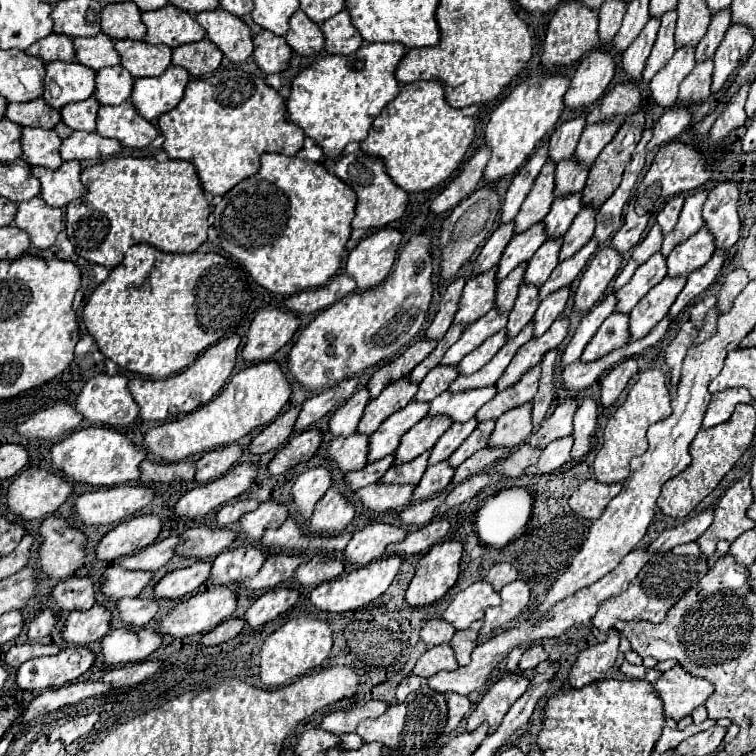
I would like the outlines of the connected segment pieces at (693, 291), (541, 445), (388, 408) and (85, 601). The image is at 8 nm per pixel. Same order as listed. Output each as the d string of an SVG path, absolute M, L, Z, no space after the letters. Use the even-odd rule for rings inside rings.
M717 251L717 253L713 253L713 257L709 259L709 263L705 267L697 269L695 273L691 273L687 277L687 283L685 283L683 291L679 293L677 301L671 305L671 309L667 313L671 319L675 319L685 305L689 305L697 295L701 295L715 281L715 277L717 277L717 273L719 273L719 269L723 265L723 259L725 259L725 255Z
M565 399L563 403L557 405L557 409L551 413L551 417L547 417L541 427L529 437L529 445L533 449L545 449L551 441L557 441L561 437L571 435L571 421L573 421L573 413L577 409L577 399Z
M403 377L401 381L385 387L379 397L371 399L369 405L365 407L365 413L357 425L357 433L361 435L371 435L377 431L377 427L393 413L403 409L413 395L417 393L417 385L409 381L409 377Z
M69 577L57 583L53 589L53 599L65 613L89 611L95 603L95 585L89 577Z

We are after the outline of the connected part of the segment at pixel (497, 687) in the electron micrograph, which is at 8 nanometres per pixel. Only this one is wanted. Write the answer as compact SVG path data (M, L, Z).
M505 675L501 677L481 699L475 711L467 719L467 731L477 729L481 723L489 723L489 733L493 733L511 705L527 691L529 679L523 675Z

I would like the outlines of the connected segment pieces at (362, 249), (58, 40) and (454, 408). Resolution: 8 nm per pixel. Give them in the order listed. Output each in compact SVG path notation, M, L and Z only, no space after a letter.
M391 227L379 229L359 241L359 245L349 253L345 265L347 275L355 279L359 291L373 289L387 279L399 251L399 243L401 233Z
M51 33L49 37L33 43L29 49L27 49L29 55L39 55L45 63L51 63L51 61L73 61L75 59L75 51L73 51L73 41L71 37L67 35L57 35L57 33Z
M483 387L483 389L471 389L463 393L441 393L431 401L429 417L435 415L447 415L453 423L465 423L469 421L487 401L495 397L495 387Z

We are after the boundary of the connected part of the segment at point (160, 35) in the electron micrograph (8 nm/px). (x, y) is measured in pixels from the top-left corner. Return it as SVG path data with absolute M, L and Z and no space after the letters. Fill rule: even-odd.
M167 5L157 11L145 11L141 19L147 25L147 43L165 43L175 49L177 45L205 39L205 29L197 23L195 15L175 5Z

